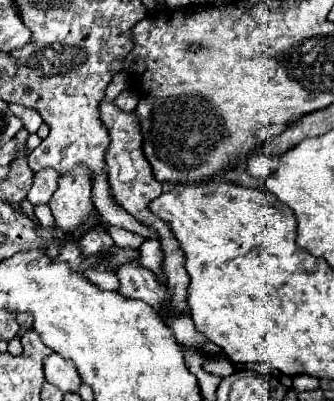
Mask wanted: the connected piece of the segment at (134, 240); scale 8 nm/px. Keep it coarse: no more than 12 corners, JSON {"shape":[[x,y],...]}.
{"shape":[[108,226],[118,248],[140,248],[144,242],[134,234],[116,226]]}

